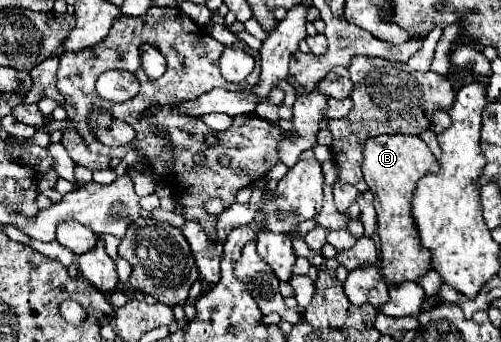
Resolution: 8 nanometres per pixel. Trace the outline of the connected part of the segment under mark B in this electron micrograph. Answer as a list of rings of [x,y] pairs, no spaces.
[[[379,135],[365,143],[363,175],[375,195],[377,211],[377,233],[381,239],[381,273],[393,283],[401,285],[405,281],[417,281],[431,269],[431,253],[421,245],[417,225],[411,213],[411,201],[417,181],[427,173],[437,173],[439,163],[429,151],[429,147],[413,135]]]

